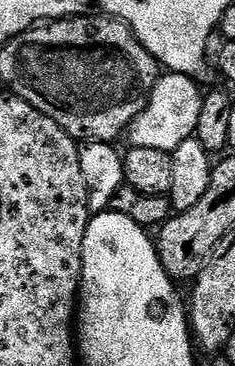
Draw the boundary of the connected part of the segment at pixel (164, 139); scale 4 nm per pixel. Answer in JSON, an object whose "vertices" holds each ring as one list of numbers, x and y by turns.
{"vertices":[[163,74,163,79,155,78,149,88,150,99,145,100,141,113,134,118,134,122,128,128,128,141,130,147,143,147,144,149,160,149,161,151,174,151,180,141,191,138,194,135,196,125,200,121,200,109,204,102,203,92,198,92,198,87,189,75]]}

